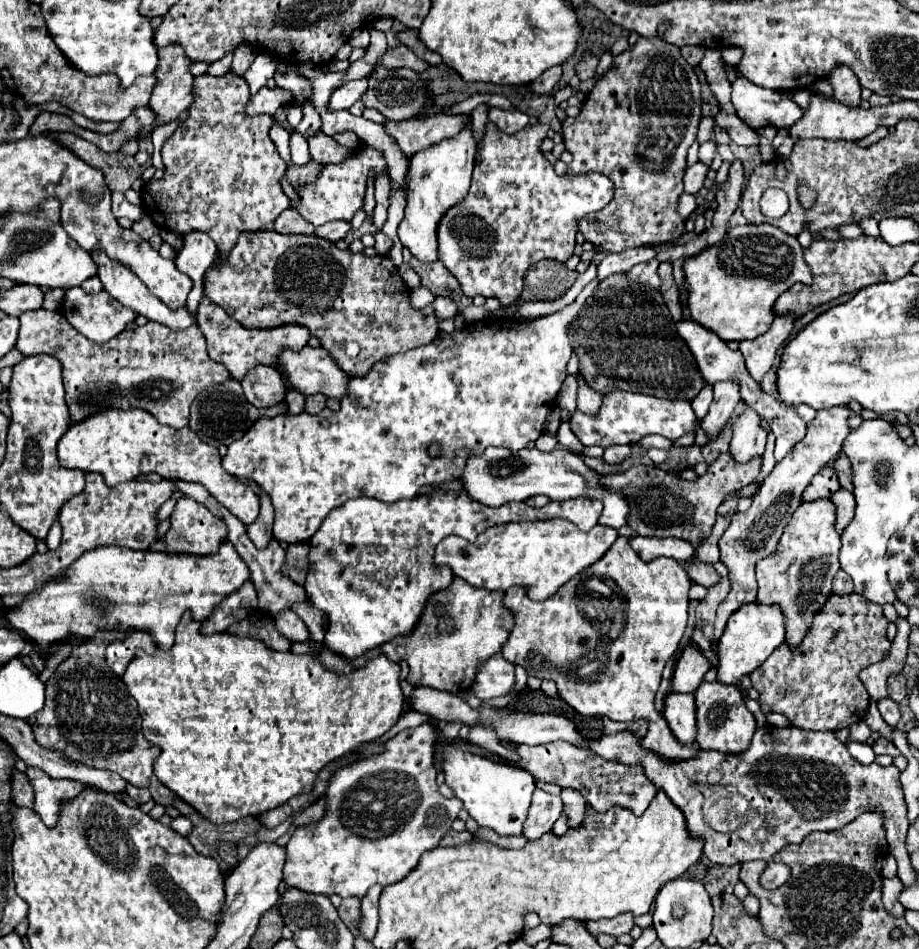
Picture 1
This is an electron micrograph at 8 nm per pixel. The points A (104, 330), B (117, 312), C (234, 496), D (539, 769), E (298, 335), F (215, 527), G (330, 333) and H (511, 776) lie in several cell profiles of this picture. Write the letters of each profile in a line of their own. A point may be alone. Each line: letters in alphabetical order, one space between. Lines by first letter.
A B
C
D
E
F
G
H

